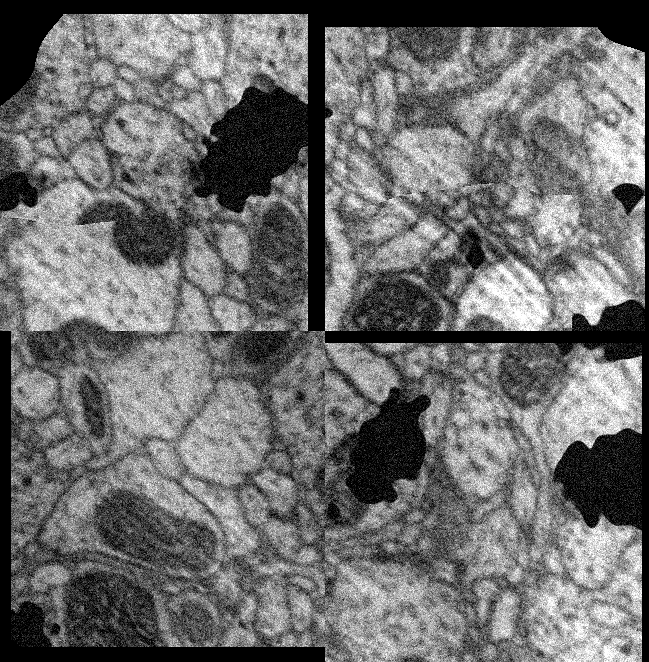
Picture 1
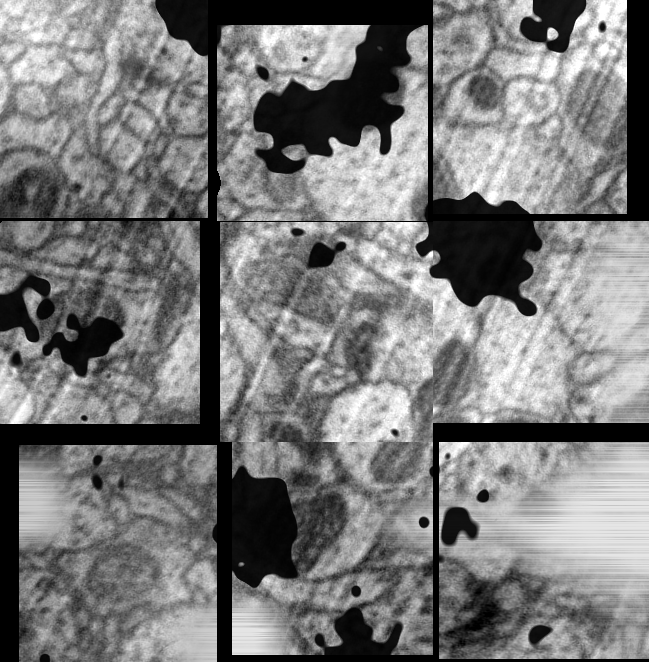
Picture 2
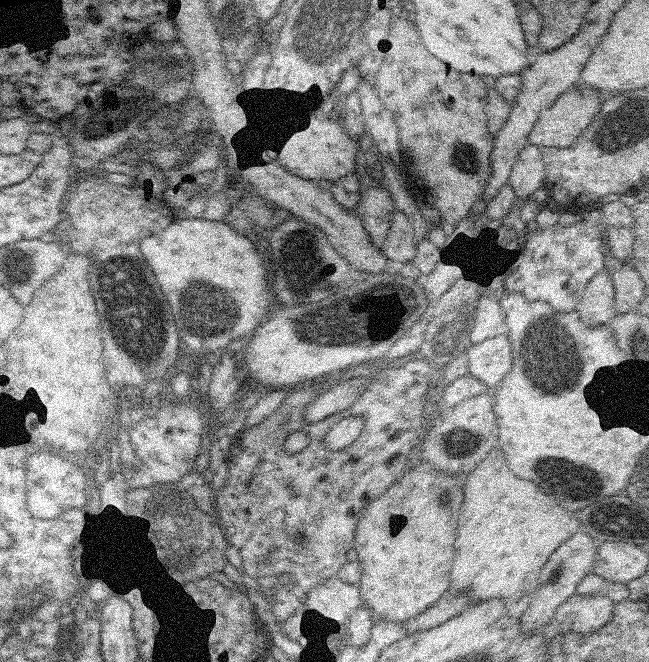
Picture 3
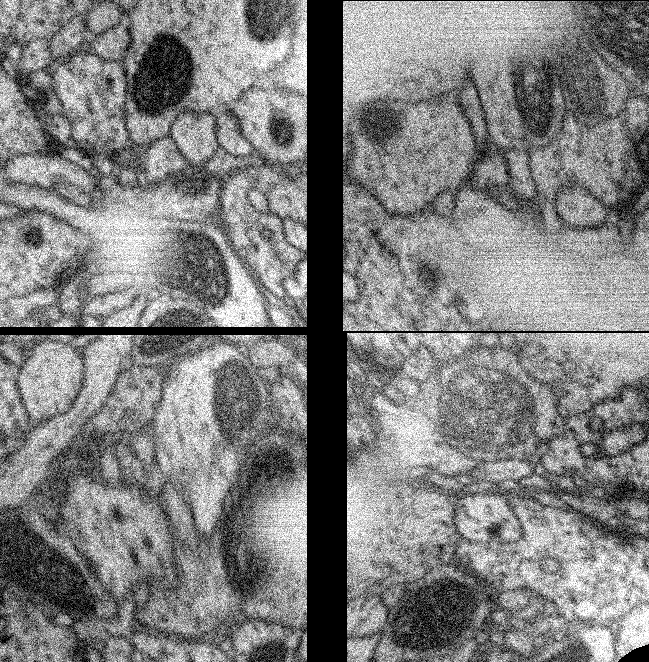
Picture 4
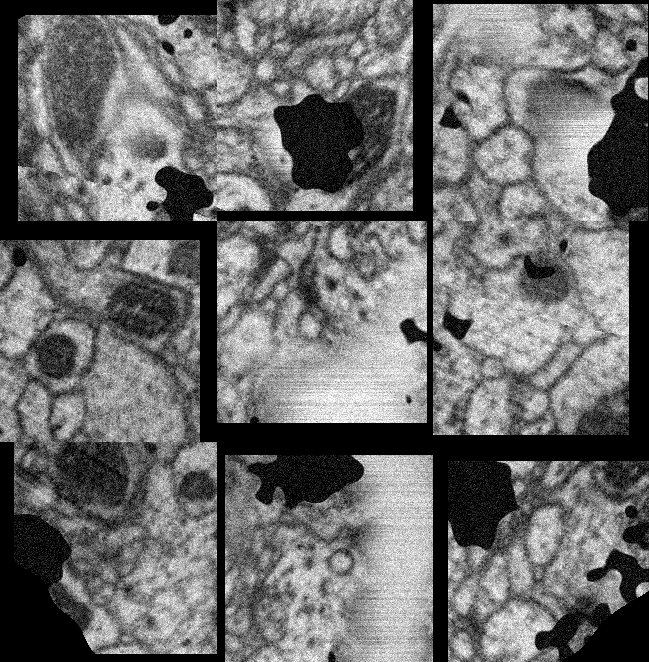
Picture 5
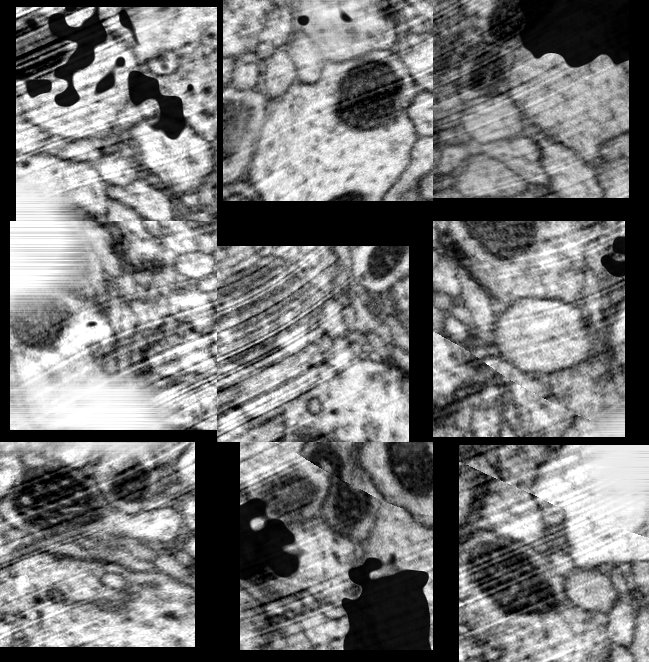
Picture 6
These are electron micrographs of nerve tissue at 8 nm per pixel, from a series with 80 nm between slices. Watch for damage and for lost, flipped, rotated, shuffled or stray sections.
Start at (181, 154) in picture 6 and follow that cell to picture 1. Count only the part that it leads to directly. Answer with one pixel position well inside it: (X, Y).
(280, 488)

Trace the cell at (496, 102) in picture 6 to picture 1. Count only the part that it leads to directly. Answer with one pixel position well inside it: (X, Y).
(35, 394)

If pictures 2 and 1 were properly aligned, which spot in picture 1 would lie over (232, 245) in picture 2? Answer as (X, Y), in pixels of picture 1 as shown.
(567, 100)

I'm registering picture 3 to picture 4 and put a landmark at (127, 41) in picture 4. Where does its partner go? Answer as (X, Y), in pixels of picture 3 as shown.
(592, 320)

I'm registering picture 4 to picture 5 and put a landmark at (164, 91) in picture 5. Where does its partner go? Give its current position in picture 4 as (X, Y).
(32, 463)

